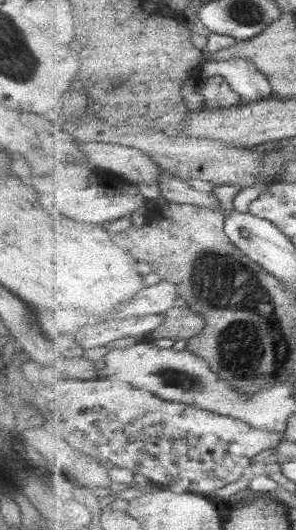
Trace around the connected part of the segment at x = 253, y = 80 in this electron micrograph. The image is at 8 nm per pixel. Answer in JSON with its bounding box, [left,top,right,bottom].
[202,59,273,103]

